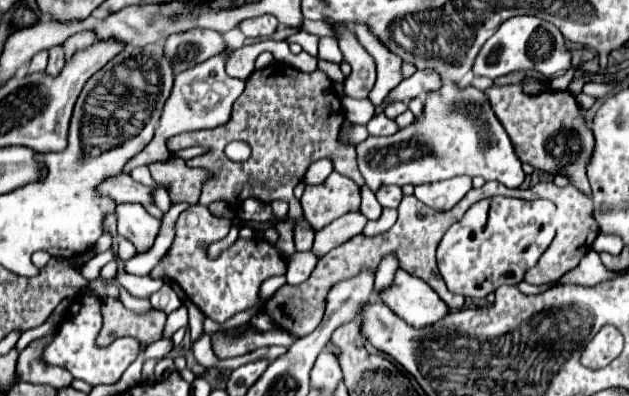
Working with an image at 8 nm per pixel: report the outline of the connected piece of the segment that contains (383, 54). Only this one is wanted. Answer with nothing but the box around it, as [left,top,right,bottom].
[354,22,402,100]

